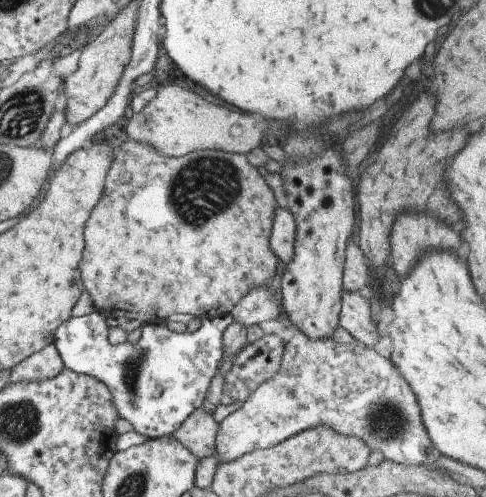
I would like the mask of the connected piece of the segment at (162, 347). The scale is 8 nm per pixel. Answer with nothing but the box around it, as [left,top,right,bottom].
[52,310,234,439]

